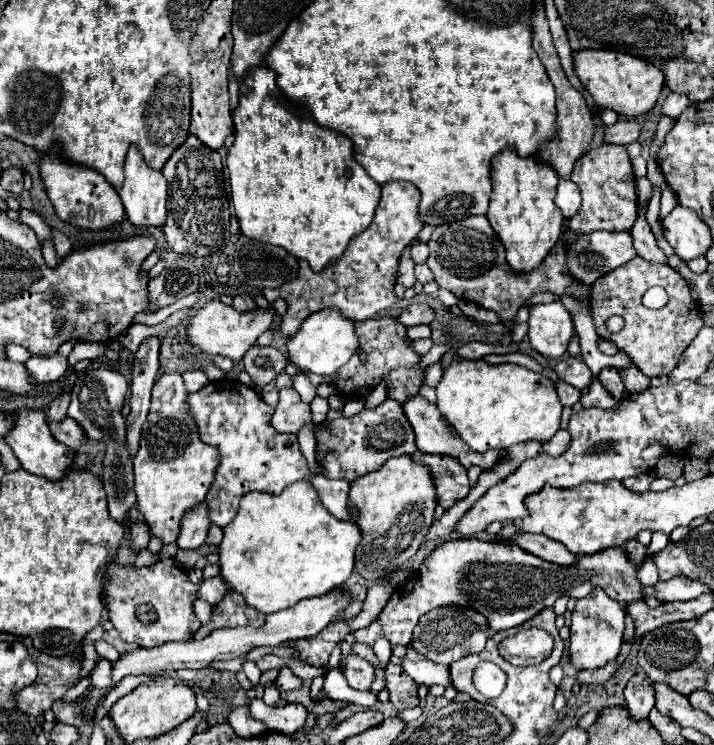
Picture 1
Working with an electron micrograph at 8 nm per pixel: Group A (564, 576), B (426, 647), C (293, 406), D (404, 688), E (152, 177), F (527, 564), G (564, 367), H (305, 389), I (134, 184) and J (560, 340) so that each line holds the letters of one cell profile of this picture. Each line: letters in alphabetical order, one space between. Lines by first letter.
A F
B
C
D
E I
G
H
J

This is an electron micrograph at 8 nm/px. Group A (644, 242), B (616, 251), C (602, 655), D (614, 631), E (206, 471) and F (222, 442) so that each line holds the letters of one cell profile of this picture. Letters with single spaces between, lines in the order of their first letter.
A
B
C D
E
F

